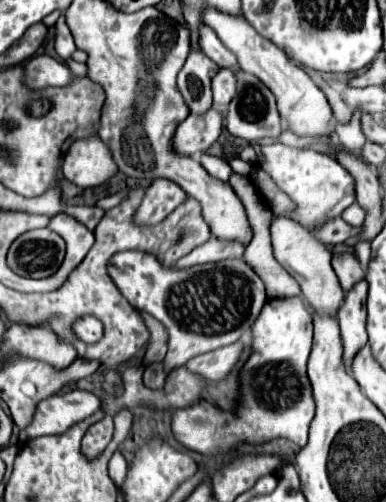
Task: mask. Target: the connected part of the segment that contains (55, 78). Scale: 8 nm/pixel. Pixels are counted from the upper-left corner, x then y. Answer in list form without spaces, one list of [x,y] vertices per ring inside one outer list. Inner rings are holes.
[[[34,56],[23,65],[24,82],[33,90],[48,88],[48,86],[68,86],[74,80],[74,72],[66,62],[60,62],[52,56]]]

